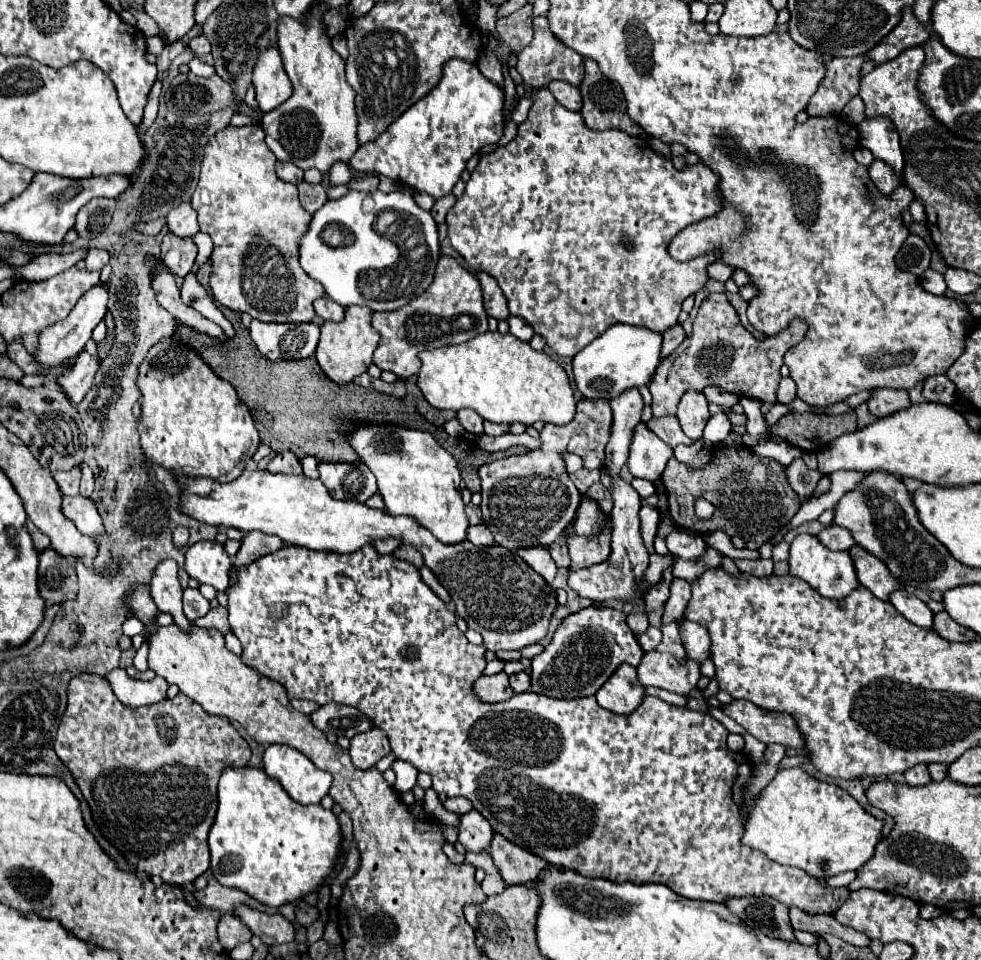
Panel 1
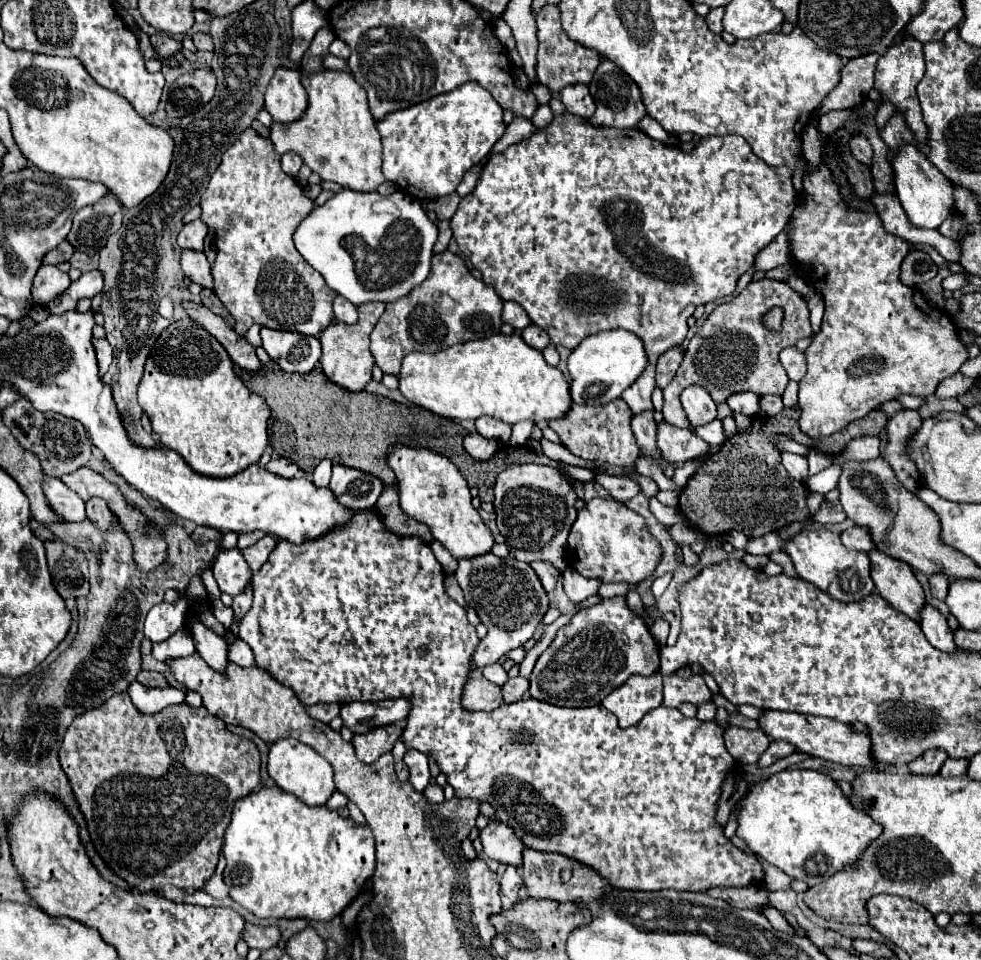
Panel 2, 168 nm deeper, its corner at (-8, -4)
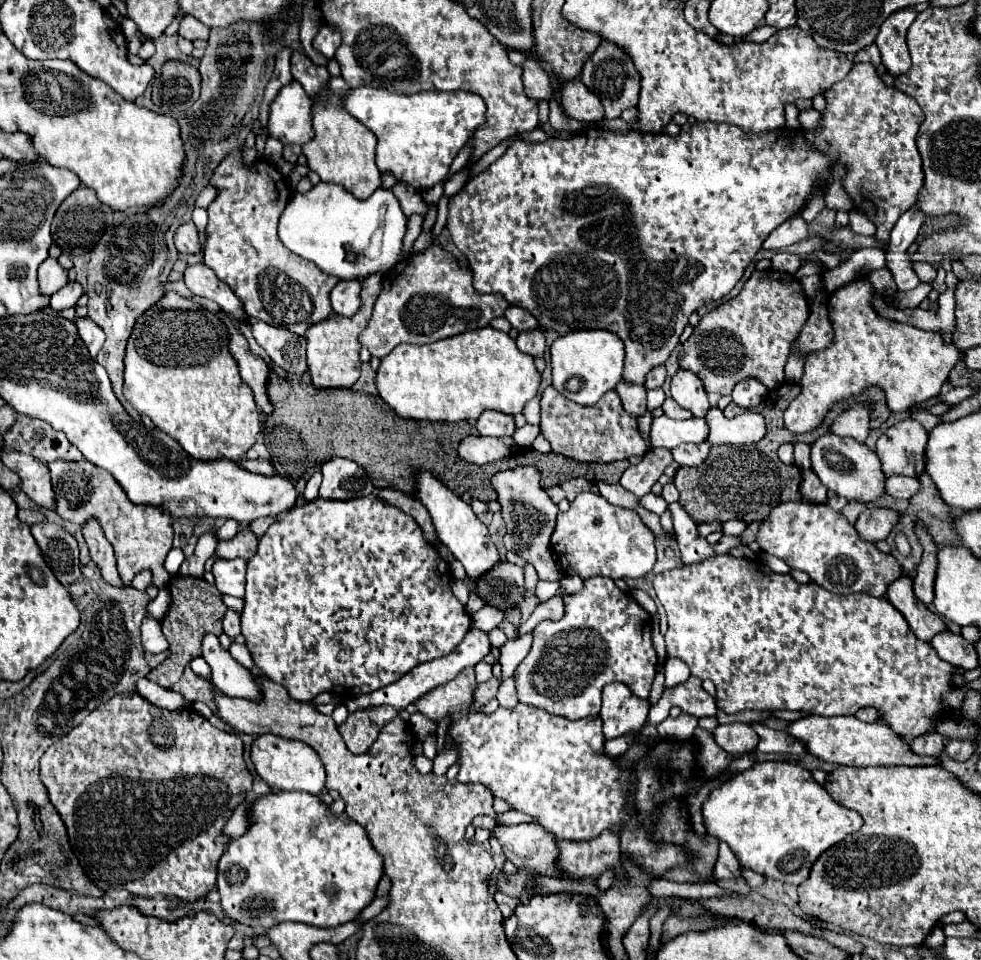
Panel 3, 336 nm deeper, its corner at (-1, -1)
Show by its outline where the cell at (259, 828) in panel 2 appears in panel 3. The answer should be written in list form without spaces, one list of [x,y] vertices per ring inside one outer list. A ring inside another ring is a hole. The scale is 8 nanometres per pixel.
[[[279,792],[279,794],[261,796],[259,800],[253,802],[251,812],[253,812],[253,824],[251,824],[249,832],[245,832],[241,838],[231,840],[225,848],[225,854],[221,856],[221,862],[219,862],[217,890],[221,894],[221,908],[223,908],[227,918],[231,918],[233,922],[239,922],[239,924],[247,924],[247,926],[257,928],[257,930],[269,930],[281,922],[287,922],[287,920],[311,924],[317,928],[335,928],[335,926],[341,926],[345,922],[353,922],[363,912],[363,908],[367,908],[373,902],[377,884],[383,876],[383,858],[369,842],[365,830],[355,820],[351,820],[347,814],[333,814],[317,796],[307,794],[307,792]]]

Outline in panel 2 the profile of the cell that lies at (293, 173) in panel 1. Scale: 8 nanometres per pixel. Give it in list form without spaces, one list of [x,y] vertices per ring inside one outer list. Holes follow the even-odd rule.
[[[294,153],[282,155],[282,171],[288,173],[290,177],[296,177],[300,167],[302,167],[302,159],[298,155],[294,155]]]

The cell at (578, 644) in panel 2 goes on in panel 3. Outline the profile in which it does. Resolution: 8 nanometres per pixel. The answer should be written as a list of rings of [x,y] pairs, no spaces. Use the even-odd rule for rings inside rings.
[[[591,576],[583,580],[583,590],[563,596],[565,616],[557,622],[543,620],[533,628],[533,644],[523,662],[515,668],[515,686],[519,702],[547,710],[567,720],[595,718],[601,710],[601,690],[609,682],[621,682],[629,690],[647,700],[655,678],[657,656],[651,642],[651,616],[635,602],[635,598],[615,586],[611,578]]]

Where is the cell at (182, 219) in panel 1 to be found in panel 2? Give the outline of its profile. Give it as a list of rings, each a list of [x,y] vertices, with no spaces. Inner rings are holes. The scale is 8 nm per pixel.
[[[196,219],[192,223],[186,223],[178,235],[178,245],[182,249],[196,249],[196,251],[202,251],[202,243],[204,243],[204,237],[208,233],[208,227]]]

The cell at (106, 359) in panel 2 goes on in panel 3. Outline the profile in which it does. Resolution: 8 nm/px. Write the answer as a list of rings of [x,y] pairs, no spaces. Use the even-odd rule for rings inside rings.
[[[75,318],[75,326],[79,330],[79,336],[81,340],[85,342],[85,346],[89,348],[91,356],[95,358],[99,348],[103,348],[103,342],[105,342],[105,336],[103,336],[103,330],[91,320],[91,318]]]

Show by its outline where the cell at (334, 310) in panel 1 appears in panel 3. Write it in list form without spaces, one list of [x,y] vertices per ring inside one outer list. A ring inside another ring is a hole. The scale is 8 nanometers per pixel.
[[[341,280],[333,290],[331,290],[331,306],[337,314],[341,316],[353,316],[359,310],[359,290],[361,282],[359,280]]]

